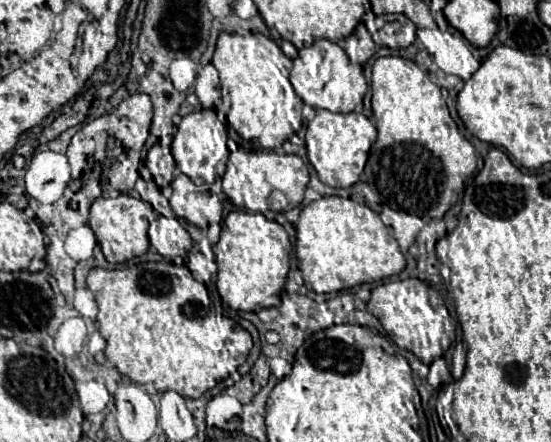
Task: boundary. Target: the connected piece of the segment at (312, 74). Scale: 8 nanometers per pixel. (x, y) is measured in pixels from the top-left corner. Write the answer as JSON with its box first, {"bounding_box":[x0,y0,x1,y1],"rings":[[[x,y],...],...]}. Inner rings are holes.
{"bounding_box":[289,39,367,113],"rings":[[[317,39],[311,47],[299,51],[297,59],[293,61],[289,81],[295,93],[307,105],[337,113],[355,111],[355,107],[363,101],[363,95],[367,93],[367,81],[363,77],[363,69],[359,65],[353,65],[349,57],[345,57],[345,51],[341,47],[327,39]]]}

